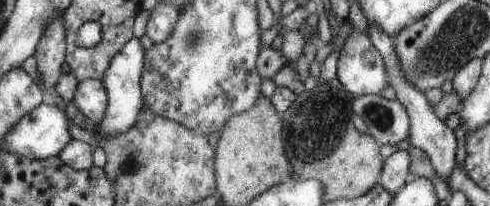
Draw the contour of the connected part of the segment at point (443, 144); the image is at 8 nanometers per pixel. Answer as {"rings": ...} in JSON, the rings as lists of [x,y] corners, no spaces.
{"rings":[[[367,21],[367,36],[372,40],[373,46],[383,56],[386,72],[388,75],[388,84],[392,87],[395,93],[395,99],[398,100],[406,110],[409,117],[408,128],[408,143],[412,147],[418,147],[428,155],[431,167],[434,169],[436,175],[444,179],[455,166],[454,153],[456,153],[456,139],[454,133],[450,128],[441,122],[436,115],[434,115],[433,107],[430,107],[424,94],[416,90],[413,85],[410,85],[403,77],[399,66],[397,65],[397,57],[392,45],[391,37],[385,34],[378,26]]]}

